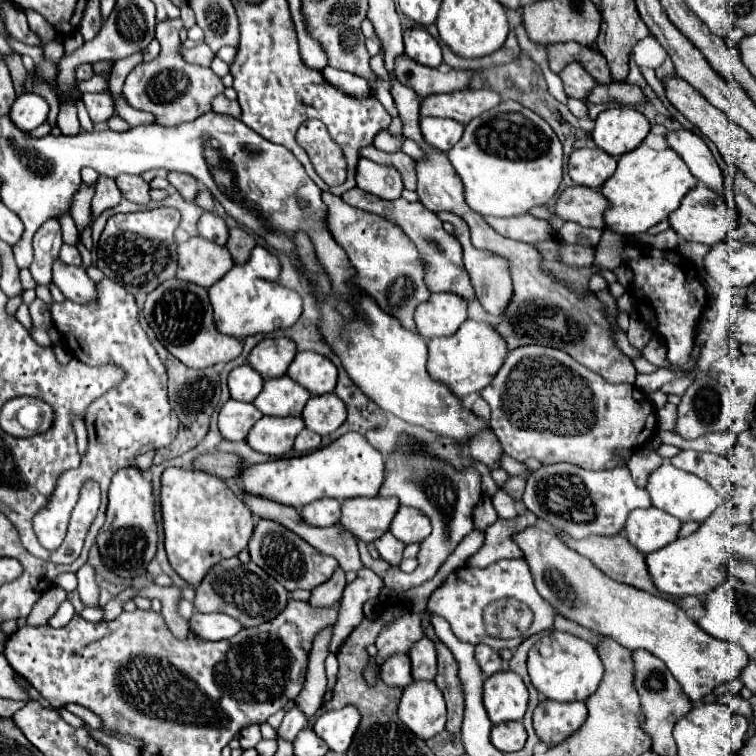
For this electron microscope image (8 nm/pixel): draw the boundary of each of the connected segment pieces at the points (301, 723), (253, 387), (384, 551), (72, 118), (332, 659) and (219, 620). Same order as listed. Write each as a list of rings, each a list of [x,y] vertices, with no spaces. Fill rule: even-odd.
[[[296,707],[290,709],[282,721],[282,725],[278,727],[278,737],[286,739],[286,741],[294,741],[296,735],[306,727],[306,717],[302,711],[298,711]]]
[[[248,363],[232,369],[228,377],[230,395],[232,399],[238,399],[238,401],[254,401],[262,391],[262,385],[264,385],[264,379]]]
[[[384,533],[382,537],[378,537],[374,541],[380,557],[384,561],[388,561],[390,565],[398,565],[402,559],[402,551],[404,551],[404,543],[396,541],[396,537],[392,537],[392,533]]]
[[[72,101],[64,103],[59,107],[58,127],[64,135],[76,135],[80,133],[80,123],[78,123],[77,108]]]
[[[328,655],[326,657],[326,675],[328,675],[328,689],[334,689],[334,683],[336,683],[336,673],[338,673],[338,661],[336,661],[336,655]]]
[[[194,613],[190,619],[190,625],[200,637],[204,637],[208,641],[230,639],[242,629],[240,621],[236,621],[224,613],[206,613],[206,615]]]

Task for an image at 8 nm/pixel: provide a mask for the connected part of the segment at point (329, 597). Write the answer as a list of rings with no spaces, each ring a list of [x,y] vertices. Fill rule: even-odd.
[[[338,567],[338,569],[334,571],[334,575],[332,575],[326,583],[322,583],[320,587],[316,587],[316,589],[312,591],[310,603],[312,603],[314,607],[332,605],[332,603],[340,601],[344,587],[346,587],[346,577],[344,577],[344,571]]]

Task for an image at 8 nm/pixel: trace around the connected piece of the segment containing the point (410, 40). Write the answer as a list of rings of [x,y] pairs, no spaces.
[[[414,27],[404,31],[404,45],[406,45],[406,55],[420,65],[426,67],[438,67],[442,63],[442,49],[438,41],[424,29],[424,27]]]

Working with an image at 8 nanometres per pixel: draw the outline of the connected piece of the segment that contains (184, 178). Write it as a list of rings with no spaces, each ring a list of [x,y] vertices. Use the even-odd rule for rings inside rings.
[[[168,173],[168,181],[178,189],[178,193],[186,199],[192,201],[198,193],[198,185],[194,177],[188,177],[186,173]]]

